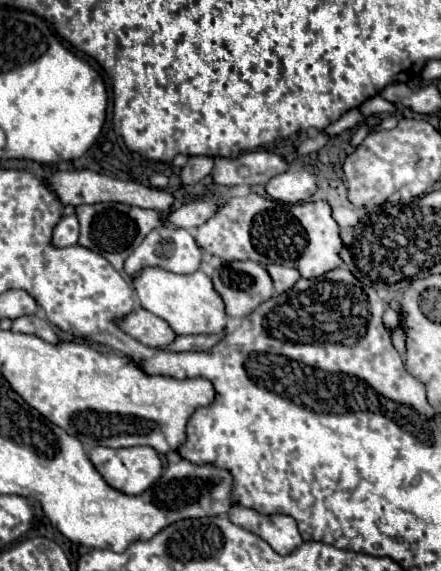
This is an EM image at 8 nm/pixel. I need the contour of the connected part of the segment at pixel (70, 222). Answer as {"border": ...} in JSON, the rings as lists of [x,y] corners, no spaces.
{"border":[[[75,214],[73,216],[65,216],[57,224],[57,228],[53,230],[53,244],[63,248],[63,246],[77,244],[77,240],[79,240],[79,220],[77,220]]]}

